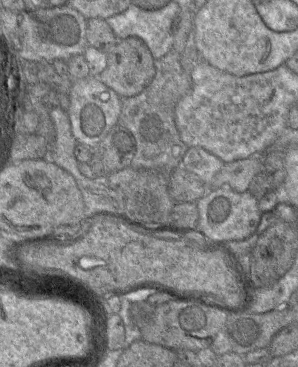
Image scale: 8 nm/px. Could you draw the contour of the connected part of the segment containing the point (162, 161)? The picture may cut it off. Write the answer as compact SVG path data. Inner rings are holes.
M171 49L155 60L155 76L151 83L138 95L121 100L119 123L126 127L135 139L135 154L130 167L170 174L181 165L187 145L180 139L175 126L174 109L179 100L191 88L191 76L180 64L181 55Z

